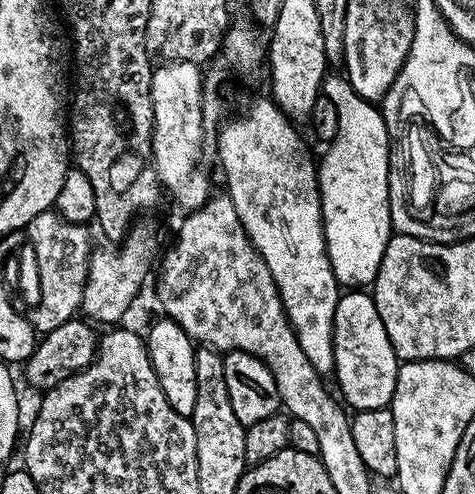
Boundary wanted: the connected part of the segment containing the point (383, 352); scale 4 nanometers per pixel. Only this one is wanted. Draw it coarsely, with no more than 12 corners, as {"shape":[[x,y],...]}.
{"shape":[[366,290],[339,295],[334,370],[363,412],[394,397],[400,361]]}

